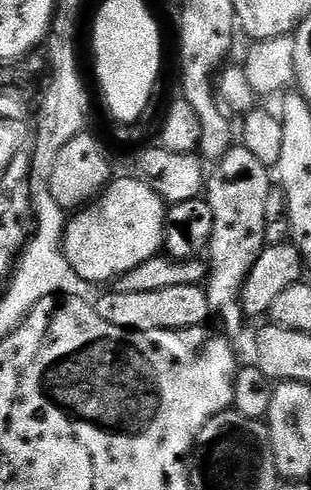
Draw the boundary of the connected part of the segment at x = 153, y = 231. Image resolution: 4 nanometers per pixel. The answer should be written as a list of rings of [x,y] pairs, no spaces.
[[[134,176],[112,180],[94,201],[80,208],[67,222],[63,250],[68,270],[83,281],[107,283],[125,275],[125,271],[133,271],[133,267],[145,263],[145,259],[156,256],[163,249],[167,210],[163,198]]]

